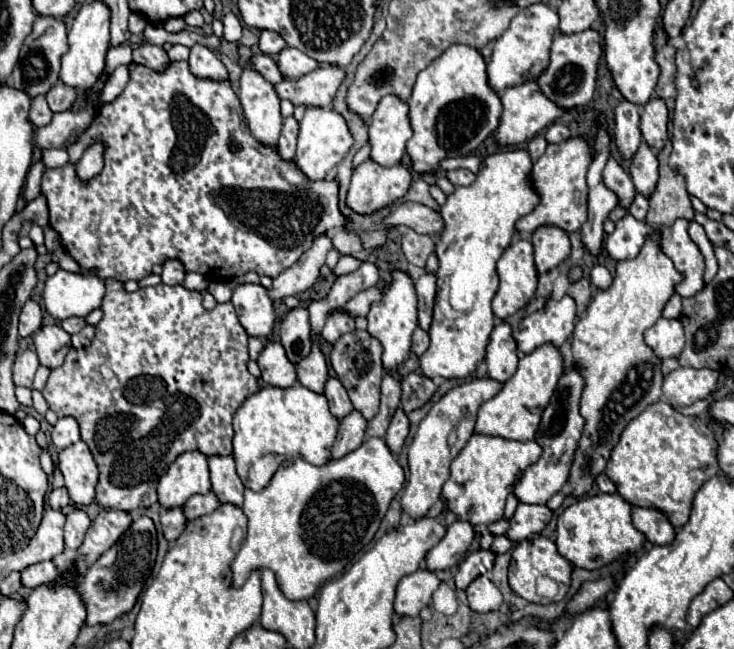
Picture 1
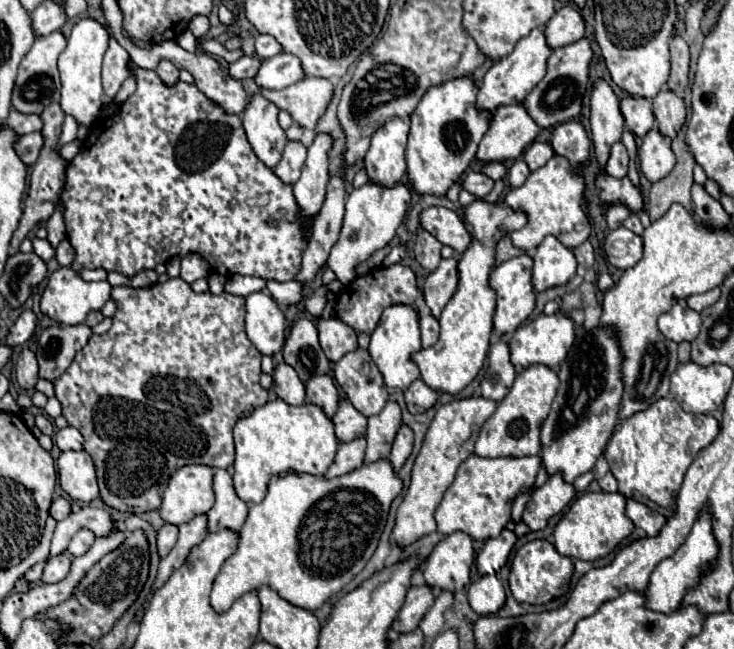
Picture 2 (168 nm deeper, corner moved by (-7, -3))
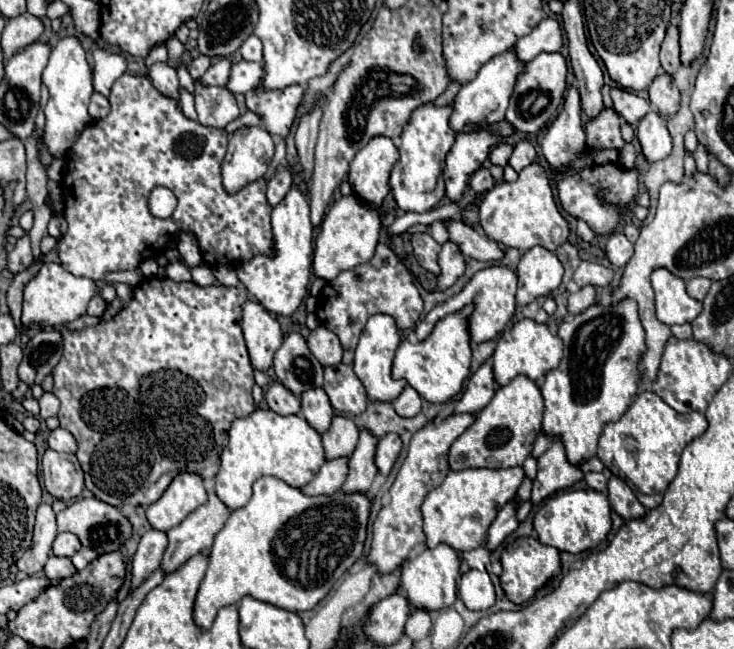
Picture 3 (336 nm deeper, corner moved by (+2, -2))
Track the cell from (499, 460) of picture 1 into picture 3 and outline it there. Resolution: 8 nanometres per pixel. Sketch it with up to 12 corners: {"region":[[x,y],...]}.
{"region":[[521,466],[451,470],[423,502],[427,546],[485,544]]}

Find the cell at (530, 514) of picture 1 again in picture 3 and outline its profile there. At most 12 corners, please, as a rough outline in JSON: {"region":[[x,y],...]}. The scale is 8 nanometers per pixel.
{"region":[[555,438],[537,460],[531,504],[583,478]]}

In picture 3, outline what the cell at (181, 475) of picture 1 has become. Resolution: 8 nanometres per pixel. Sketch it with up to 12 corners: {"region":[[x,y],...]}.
{"region":[[181,472],[147,506],[157,530],[179,526],[207,502],[203,478]]}

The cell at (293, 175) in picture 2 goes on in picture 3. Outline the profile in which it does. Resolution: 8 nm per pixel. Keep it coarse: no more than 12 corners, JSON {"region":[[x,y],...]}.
{"region":[[279,166],[267,184],[267,200],[277,206],[293,184],[295,170]]}

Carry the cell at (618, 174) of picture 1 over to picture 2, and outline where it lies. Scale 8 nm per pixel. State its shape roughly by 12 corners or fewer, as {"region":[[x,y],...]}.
{"region":[[622,141],[610,147],[606,173],[628,173],[628,151]]}

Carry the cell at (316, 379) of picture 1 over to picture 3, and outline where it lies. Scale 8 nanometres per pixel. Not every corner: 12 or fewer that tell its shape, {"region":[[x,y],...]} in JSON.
{"region":[[323,388],[301,394],[301,416],[321,434],[333,408]]}

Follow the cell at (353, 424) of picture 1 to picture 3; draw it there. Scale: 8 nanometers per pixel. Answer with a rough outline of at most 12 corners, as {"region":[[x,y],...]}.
{"region":[[347,458],[327,460],[301,488],[309,496],[333,494],[347,478]]}

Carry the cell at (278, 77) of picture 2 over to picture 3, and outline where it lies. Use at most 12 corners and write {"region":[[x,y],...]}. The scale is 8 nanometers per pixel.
{"region":[[239,60],[227,88],[247,94],[261,82],[261,62]]}

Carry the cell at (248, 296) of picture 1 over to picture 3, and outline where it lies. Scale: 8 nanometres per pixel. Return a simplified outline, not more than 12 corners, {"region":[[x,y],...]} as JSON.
{"region":[[247,300],[241,320],[251,364],[267,370],[283,342],[261,302]]}

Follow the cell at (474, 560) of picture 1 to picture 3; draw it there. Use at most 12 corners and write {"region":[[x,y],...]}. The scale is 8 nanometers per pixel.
{"region":[[515,502],[499,510],[487,532],[485,548],[493,552],[517,530]]}

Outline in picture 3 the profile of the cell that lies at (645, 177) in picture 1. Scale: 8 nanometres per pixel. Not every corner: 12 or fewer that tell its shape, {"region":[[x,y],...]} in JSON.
{"region":[[651,110],[637,126],[645,160],[671,154],[665,120]]}

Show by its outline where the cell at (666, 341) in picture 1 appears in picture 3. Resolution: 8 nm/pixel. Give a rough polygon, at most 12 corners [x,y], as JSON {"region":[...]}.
{"region":[[659,268],[651,274],[657,320],[689,324],[701,302],[685,282]]}

